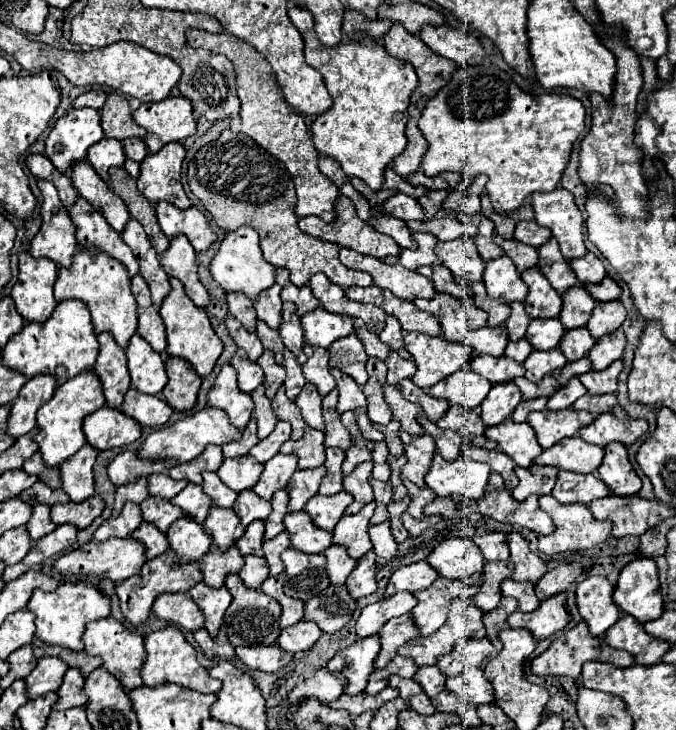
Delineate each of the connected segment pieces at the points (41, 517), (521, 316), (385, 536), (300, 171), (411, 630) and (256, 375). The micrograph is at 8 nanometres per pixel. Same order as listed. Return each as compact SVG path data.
M36 504L32 508L32 518L26 524L26 528L28 528L28 536L34 542L40 540L40 538L44 538L46 534L50 534L56 528L54 522L50 520L50 508L46 508L46 504Z
M512 302L510 304L510 318L506 320L506 330L508 330L508 336L510 336L510 340L520 340L520 338L524 338L524 334L526 334L526 328L528 328L528 324L530 324L530 318L526 316L526 312L524 312L524 304L522 302Z
M382 522L382 524L376 524L376 526L370 526L368 530L370 534L370 540L372 540L372 546L374 546L374 554L376 554L376 566L382 568L386 566L394 554L396 554L396 542L394 542L394 536L390 532L390 524L388 522Z
M188 30L186 32L188 46L192 48L204 48L214 54L224 54L226 58L232 60L236 68L236 88L238 88L238 98L240 98L240 118L242 118L242 132L254 138L264 150L268 150L272 156L284 162L288 172L292 174L292 180L296 184L296 216L318 216L326 222L334 222L336 212L336 198L338 198L338 188L322 176L318 170L318 150L312 142L312 134L304 122L304 118L290 106L286 104L282 90L276 82L276 74L272 66L268 64L266 58L262 58L250 44L238 40L232 34L210 34L204 30Z
M404 614L404 616L398 616L398 618L394 618L394 620L388 620L388 622L382 626L382 630L378 632L378 636L380 636L382 648L380 648L378 656L376 656L374 668L384 668L384 666L396 656L396 650L398 650L402 644L406 644L408 640L420 636L420 632L418 632L418 628L414 626L412 618L410 618L408 614Z
M238 348L238 352L230 360L230 364L238 372L238 386L242 388L242 392L250 394L254 388L258 388L264 382L262 368L258 364L250 362L248 356L246 356L246 352L242 352L242 348Z

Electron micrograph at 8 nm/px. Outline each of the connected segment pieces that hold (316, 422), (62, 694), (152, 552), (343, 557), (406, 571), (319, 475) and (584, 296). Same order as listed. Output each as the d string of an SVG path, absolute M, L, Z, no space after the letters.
M306 384L296 398L296 406L302 410L302 418L310 428L324 432L324 418L322 418L322 398L312 384Z
M70 668L64 676L62 686L58 688L58 702L54 704L54 710L68 710L74 706L84 706L86 696L82 694L82 684L84 684L82 674Z
M142 522L142 524L132 532L132 538L144 544L144 550L146 550L146 558L148 558L148 560L160 556L160 554L166 552L166 548L168 548L168 544L166 544L166 534L158 532L158 528L154 528L154 526L148 524L148 522Z
M334 544L324 552L326 556L326 574L330 584L344 584L348 574L356 568L356 560L352 560L344 548L336 548Z
M414 562L404 568L398 568L388 582L388 588L384 592L384 598L390 598L398 592L420 592L426 590L434 580L438 578L438 572L430 568L426 562Z
M324 466L312 468L312 470L296 470L294 476L290 478L286 492L290 494L290 502L288 502L288 512L300 512L304 508L304 504L318 494L320 482L326 474Z
M578 282L568 292L562 294L562 312L558 320L566 330L582 328L590 320L594 306L596 300L586 290L582 290L582 284Z

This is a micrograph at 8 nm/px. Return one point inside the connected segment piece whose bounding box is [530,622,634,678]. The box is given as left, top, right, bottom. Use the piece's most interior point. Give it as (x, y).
(565, 656)

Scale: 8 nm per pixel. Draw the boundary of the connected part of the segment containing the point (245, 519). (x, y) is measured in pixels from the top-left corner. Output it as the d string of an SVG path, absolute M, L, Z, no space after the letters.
M242 490L234 502L234 512L238 514L242 526L246 528L250 522L254 520L266 520L268 514L272 512L270 502L262 500L260 496L256 496L252 490Z

